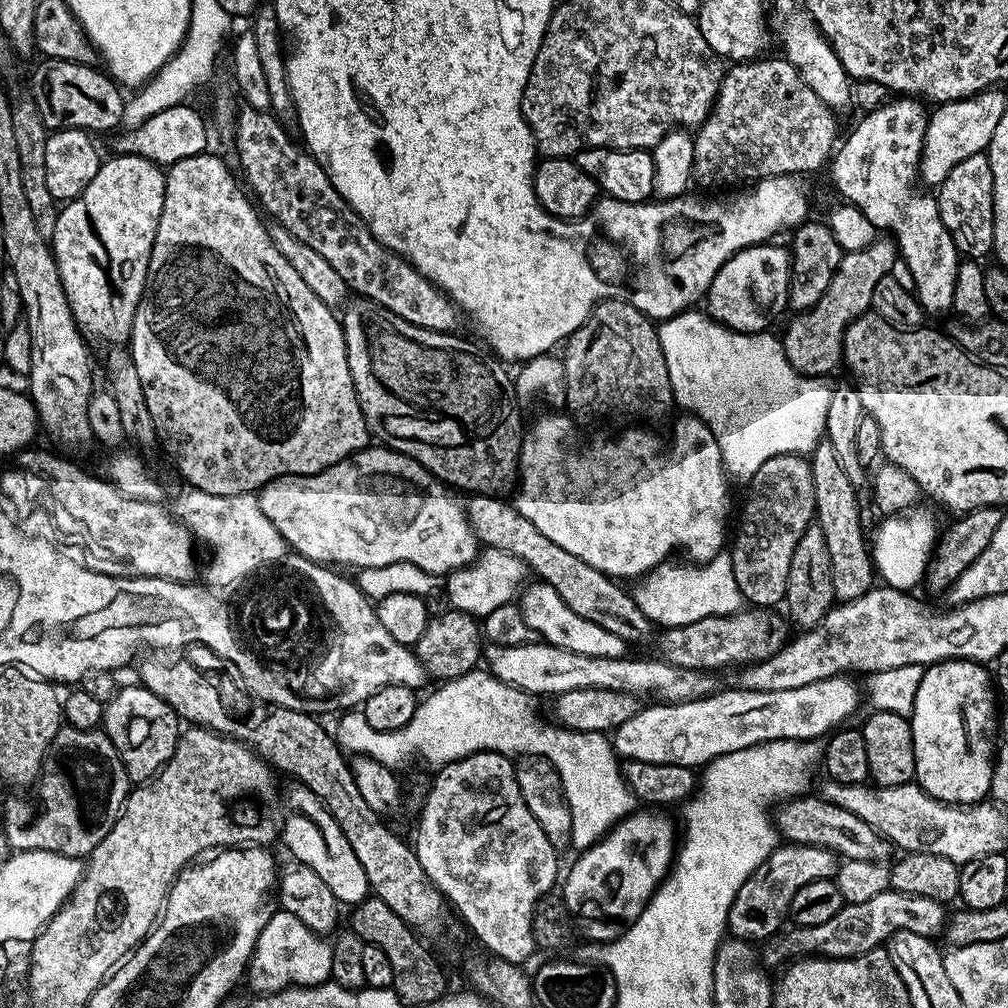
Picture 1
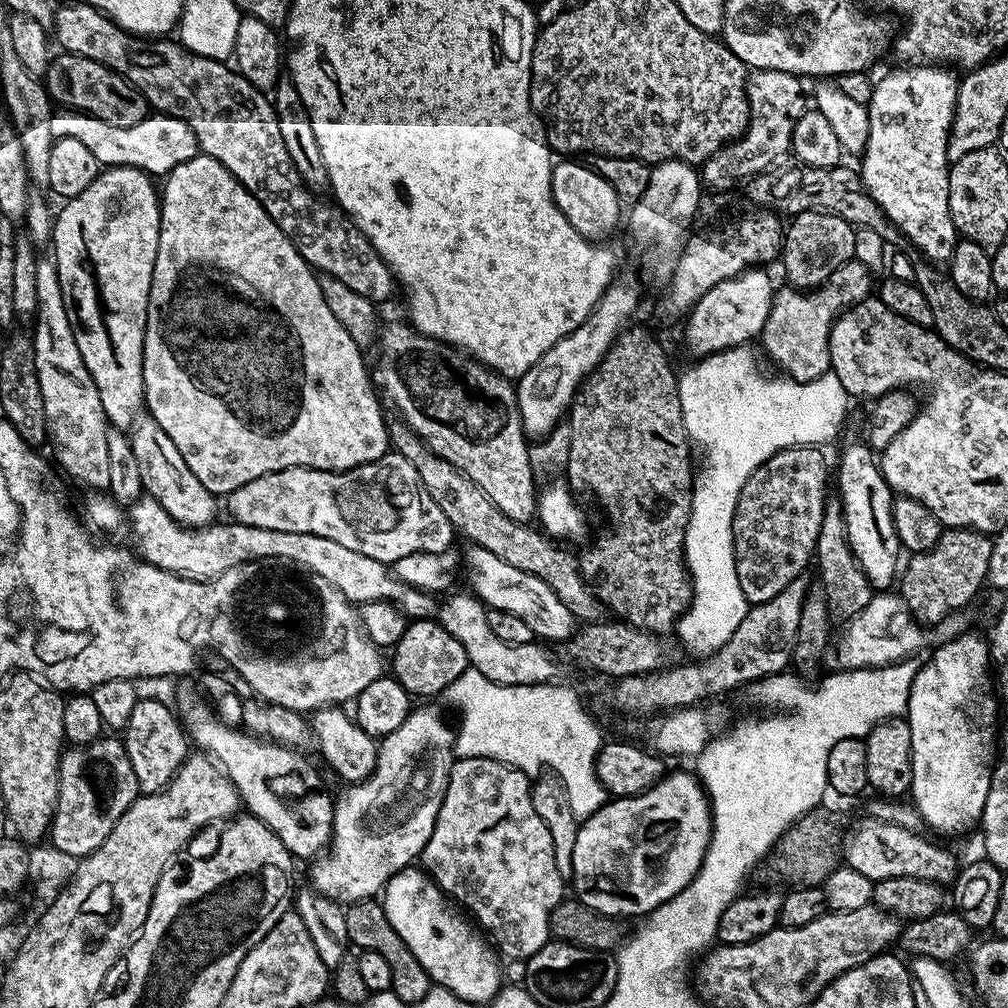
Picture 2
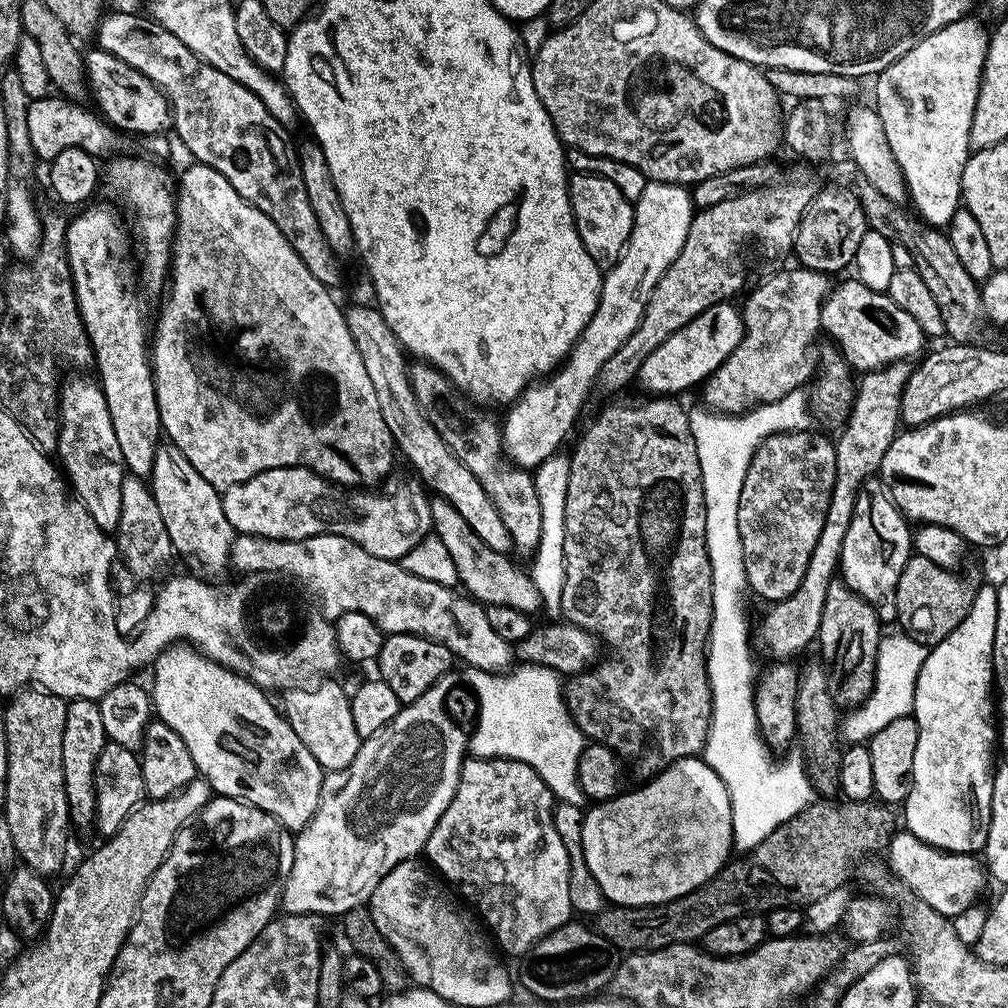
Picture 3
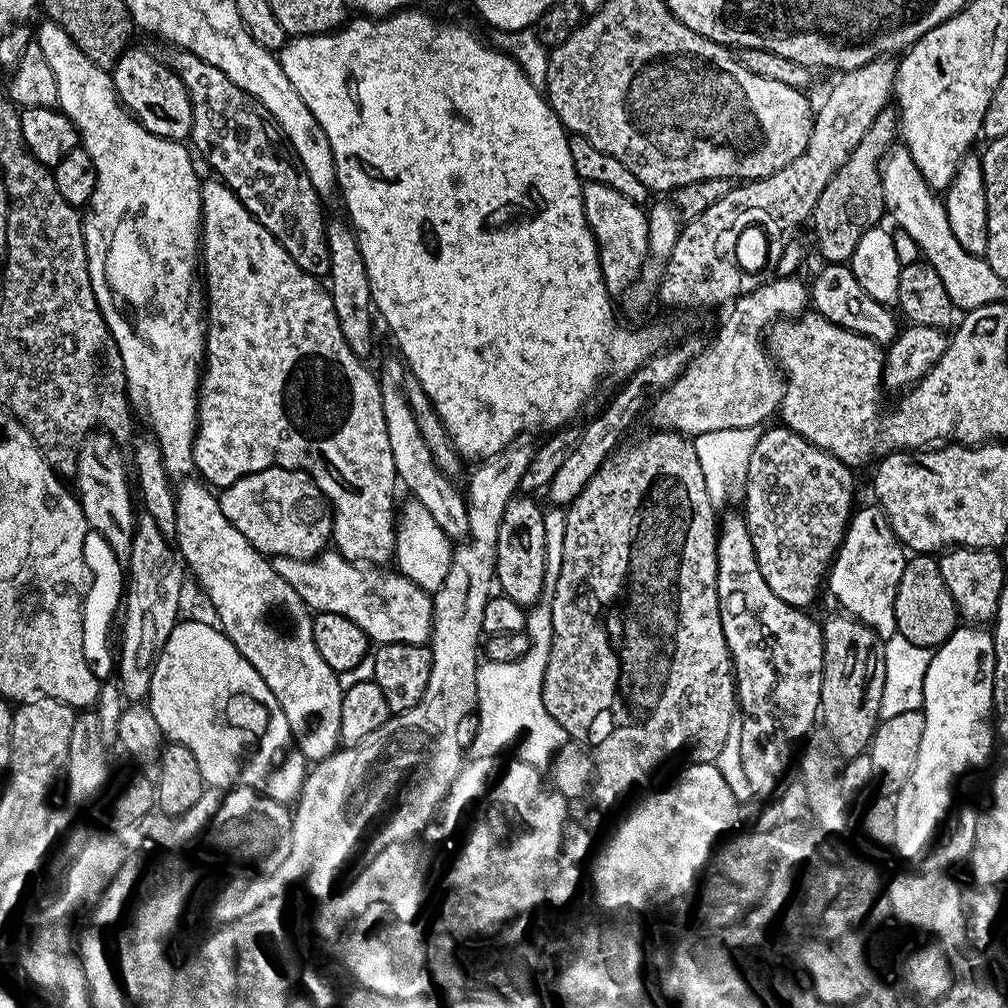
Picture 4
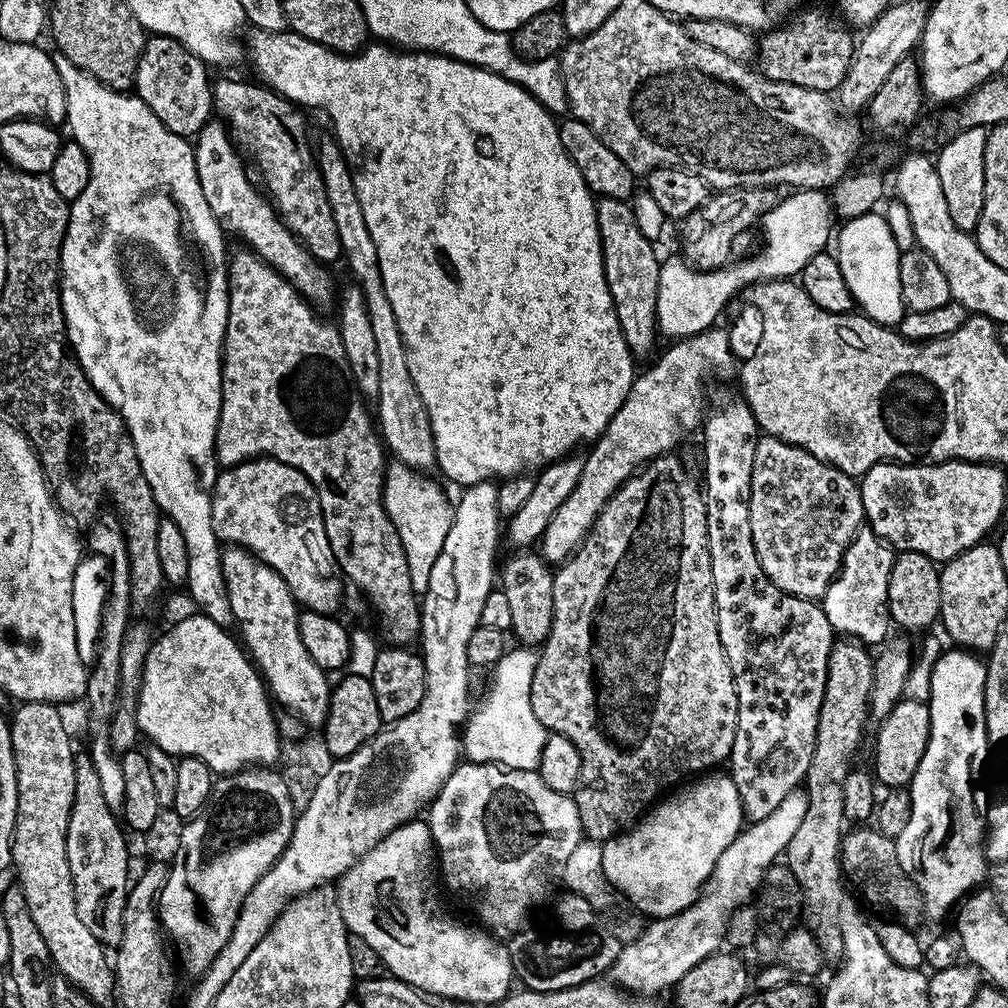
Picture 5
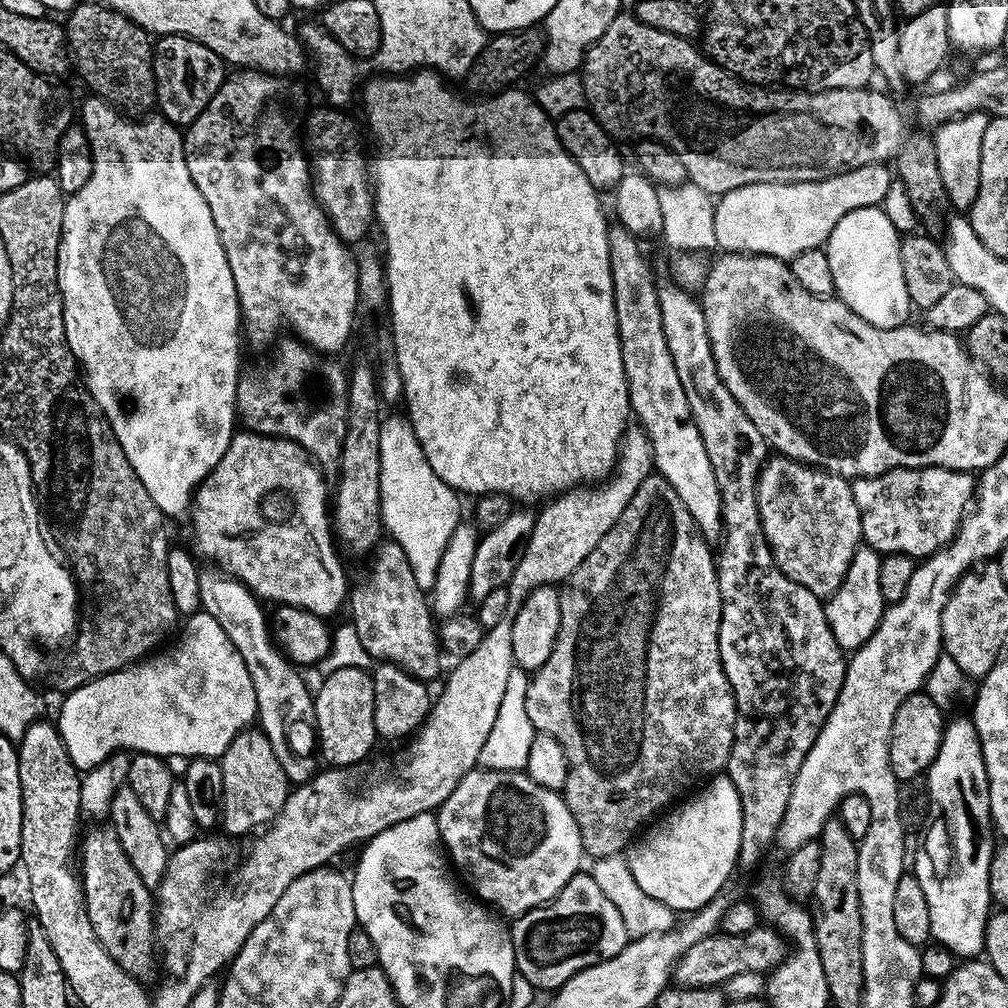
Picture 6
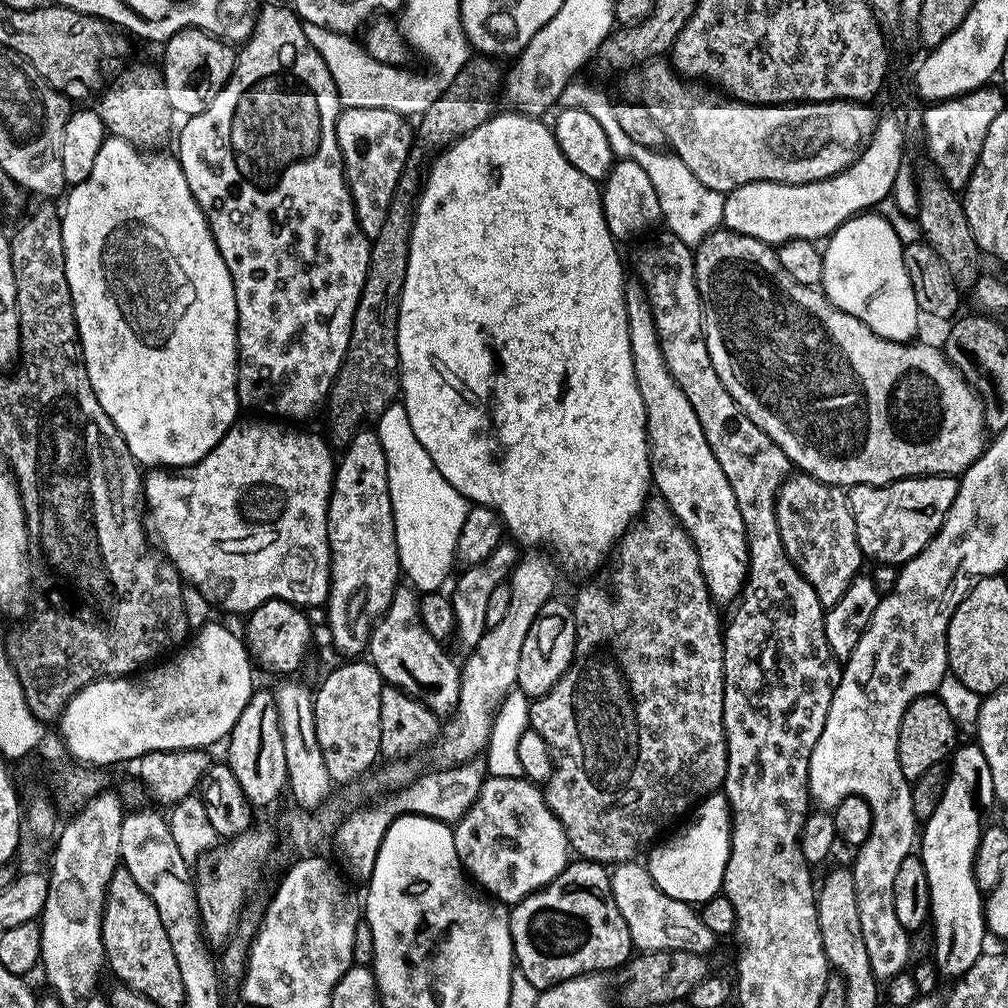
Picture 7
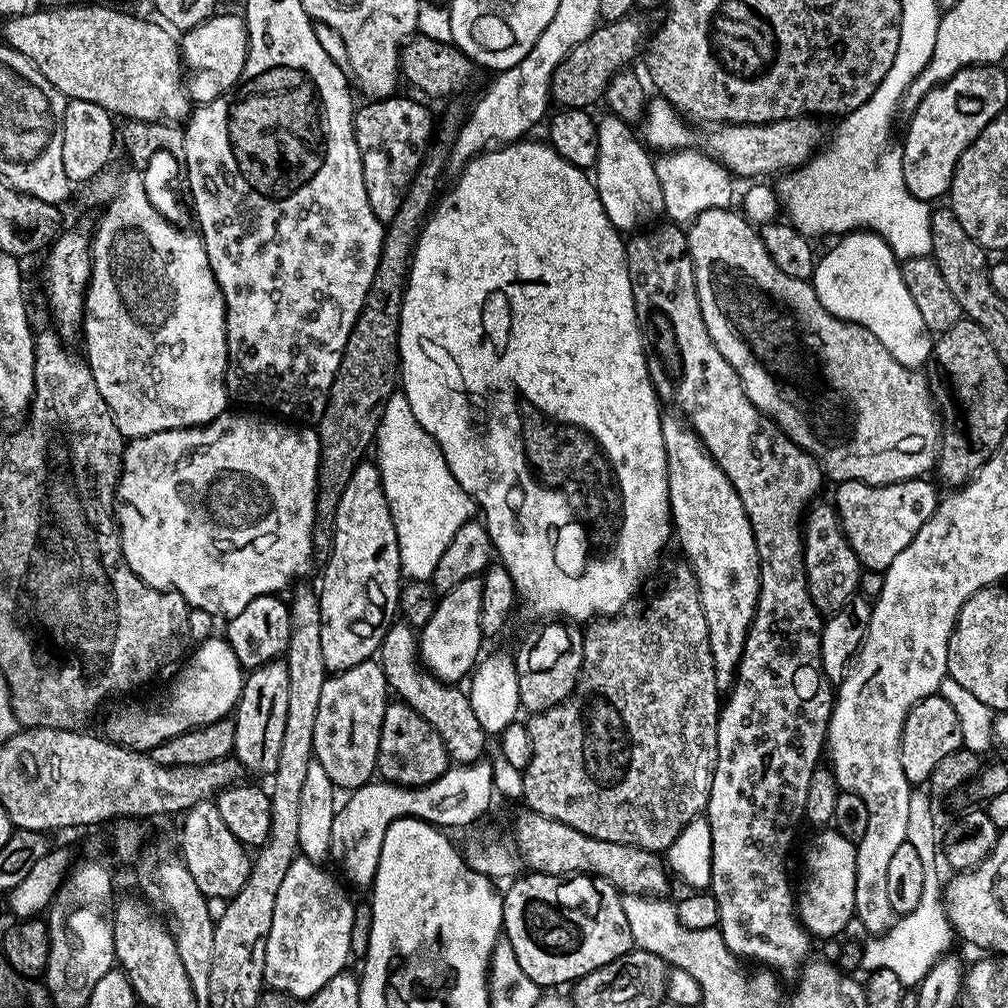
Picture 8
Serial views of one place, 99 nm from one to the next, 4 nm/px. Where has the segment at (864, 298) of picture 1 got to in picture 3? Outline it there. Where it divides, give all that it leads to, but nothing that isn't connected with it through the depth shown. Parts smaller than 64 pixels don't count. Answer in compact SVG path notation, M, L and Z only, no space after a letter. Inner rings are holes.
M785 266L771 276L763 277L747 293L748 301L742 304L742 342L738 342L734 354L730 354L730 358L726 358L726 362L722 362L716 373L702 385L703 403L711 411L747 412L757 404L769 404L803 389L813 379L816 335L819 337L822 332L820 311L824 297L830 291L828 280L823 272Z

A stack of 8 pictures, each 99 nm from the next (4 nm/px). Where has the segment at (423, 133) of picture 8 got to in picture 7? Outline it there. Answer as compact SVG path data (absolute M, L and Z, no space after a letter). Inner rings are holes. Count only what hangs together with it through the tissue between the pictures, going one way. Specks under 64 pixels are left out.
M341 107L336 137L344 153L344 176L348 179L348 189L354 202L356 225L365 236L374 237L386 223L386 214L390 210L400 175L410 163L408 151L414 148L413 125L394 110ZM356 152L368 152L368 160L363 160Z

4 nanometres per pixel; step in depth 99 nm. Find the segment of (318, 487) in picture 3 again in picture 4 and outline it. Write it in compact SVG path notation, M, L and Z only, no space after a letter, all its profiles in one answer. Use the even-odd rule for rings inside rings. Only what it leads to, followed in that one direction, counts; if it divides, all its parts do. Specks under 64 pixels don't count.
M267 468L238 478L218 496L222 514L264 556L313 555L312 540L320 536L322 497L306 473L291 468Z

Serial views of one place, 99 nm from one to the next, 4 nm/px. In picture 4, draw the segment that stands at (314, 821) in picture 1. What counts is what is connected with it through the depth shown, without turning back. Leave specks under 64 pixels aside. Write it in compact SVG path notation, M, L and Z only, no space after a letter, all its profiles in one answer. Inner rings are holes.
M187 618L177 622L170 634L170 638L166 638L166 646L162 646L160 656L156 659L156 665L150 678L150 690L148 691L146 703L154 714L154 719L158 722L158 726L164 731L165 737L173 744L186 746L186 750L190 750L190 754L194 754L194 759L198 762L198 770L202 770L202 778L205 785L211 786L216 790L253 788L254 791L261 792L263 796L274 798L280 804L288 804L299 797L300 791L304 786L306 759L292 737L286 714L282 712L278 699L274 698L274 694L270 692L270 688L266 686L266 682L259 676L258 671L238 652L234 643L228 640L226 634L215 623L203 624L200 620L187 620Z

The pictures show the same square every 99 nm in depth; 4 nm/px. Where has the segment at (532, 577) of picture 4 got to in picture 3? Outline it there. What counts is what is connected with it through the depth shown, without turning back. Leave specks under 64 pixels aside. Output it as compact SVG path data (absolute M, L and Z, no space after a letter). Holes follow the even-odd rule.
M416 362L408 369L408 377L420 409L426 414L430 426L442 434L442 442L482 482L486 494L494 502L503 525L510 534L513 549L518 553L535 553L542 536L542 511L538 504L533 473L516 467L504 455L502 428L491 416L491 411L477 406L463 392L457 390L432 364Z

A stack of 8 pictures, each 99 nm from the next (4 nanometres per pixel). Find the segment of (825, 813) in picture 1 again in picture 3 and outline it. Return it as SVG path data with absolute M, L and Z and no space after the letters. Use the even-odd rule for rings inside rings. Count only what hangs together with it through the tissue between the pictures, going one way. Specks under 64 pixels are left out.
M907 830L893 831L887 845L886 867L901 885L909 888L917 900L926 902L938 914L946 917L962 914L964 908L973 907L984 888L986 872L981 861L971 852L944 852L940 848L922 842L914 833Z

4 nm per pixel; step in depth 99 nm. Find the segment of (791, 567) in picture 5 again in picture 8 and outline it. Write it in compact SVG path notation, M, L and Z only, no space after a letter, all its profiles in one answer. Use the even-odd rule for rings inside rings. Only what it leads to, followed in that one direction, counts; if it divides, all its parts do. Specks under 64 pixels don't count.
M816 502L807 509L802 521L804 538L804 573L808 583L808 593L814 606L822 614L831 614L844 607L860 586L862 565L850 542L844 536L840 516L831 503Z

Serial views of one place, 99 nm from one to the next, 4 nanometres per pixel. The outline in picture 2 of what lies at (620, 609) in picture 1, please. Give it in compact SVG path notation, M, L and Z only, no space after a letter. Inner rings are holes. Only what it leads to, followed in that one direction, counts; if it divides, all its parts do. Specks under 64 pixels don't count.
M399 418L393 420L394 422L391 421L388 424L388 438L391 447L400 452L402 458L406 458L410 462L410 466L414 466L414 470L418 470L418 478L422 478L422 486L426 486L426 494L430 494L430 498L434 498L434 502L438 502L442 514L446 514L446 518L459 535L461 532L466 539L472 540L468 542L475 547L490 550L490 554L494 554L494 558L502 558L502 562L510 562L510 566L515 566L517 570L522 570L526 574L534 574L534 578L542 578L542 582L546 582L546 586L550 586L550 590L554 590L554 594L558 594L558 598L562 598L562 606L566 606L566 610L570 610L570 614L576 617L577 621L600 622L605 619L606 606L594 595L591 586L582 578L580 562L575 555L571 556L566 549L559 548L559 546L564 546L546 535L539 527L532 524L519 524L514 522L514 518L506 518L506 514L502 514L502 510L498 510L494 506L494 502L490 502L490 498L486 498L486 494L482 494L480 487L465 472L459 472L444 458L438 458L438 454L430 451L420 441L418 433L403 420Z

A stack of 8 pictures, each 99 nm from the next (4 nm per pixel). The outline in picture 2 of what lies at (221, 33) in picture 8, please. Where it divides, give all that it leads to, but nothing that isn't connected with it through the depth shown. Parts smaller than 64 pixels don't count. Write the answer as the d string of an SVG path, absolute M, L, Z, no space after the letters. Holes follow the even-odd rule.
M60 54L57 60L55 57L48 65L46 87L53 101L60 103L61 100L64 103L61 105L71 105L75 111L102 118L110 126L134 126L134 122L142 122L150 112L144 95L124 75L90 58L67 54Z

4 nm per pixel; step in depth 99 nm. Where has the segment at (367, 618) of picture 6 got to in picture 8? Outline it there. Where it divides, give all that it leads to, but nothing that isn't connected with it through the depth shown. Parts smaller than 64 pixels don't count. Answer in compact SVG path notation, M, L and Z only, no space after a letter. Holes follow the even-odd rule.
M403 622L393 623L389 628L386 638L382 638L378 659L382 670L388 679L389 689L396 692L403 703L408 704L442 738L442 742L448 751L449 761L453 765L473 764L479 761L485 754L484 747L490 740L489 733L482 730L482 722L474 715L474 706L470 706L468 693L462 687L452 682L445 682L433 676L427 668L424 667L418 653L420 651L420 642L417 629L412 628Z

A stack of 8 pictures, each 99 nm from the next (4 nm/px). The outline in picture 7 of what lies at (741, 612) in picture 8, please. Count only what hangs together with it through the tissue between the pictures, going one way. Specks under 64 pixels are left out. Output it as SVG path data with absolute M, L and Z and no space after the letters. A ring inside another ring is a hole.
M632 278L625 283L624 305L630 334L630 358L634 358L634 378L638 382L638 394L642 394L642 402L646 406L648 457L652 459L652 482L655 491L660 491L657 492L659 499L667 502L686 534L694 542L698 562L702 566L702 578L713 601L720 606L728 603L731 605L743 593L748 577L748 539L746 526L742 522L742 510L738 510L738 498L734 498L734 490L730 490L730 478L722 474L722 466L718 466L718 458L714 458L714 450L710 450L710 442L706 442L702 422L698 422L698 414L694 414L690 398L686 398L682 386L678 386L674 374L670 374L666 366L666 358L658 342L658 330L654 326L654 314L650 310L646 290L639 280Z

